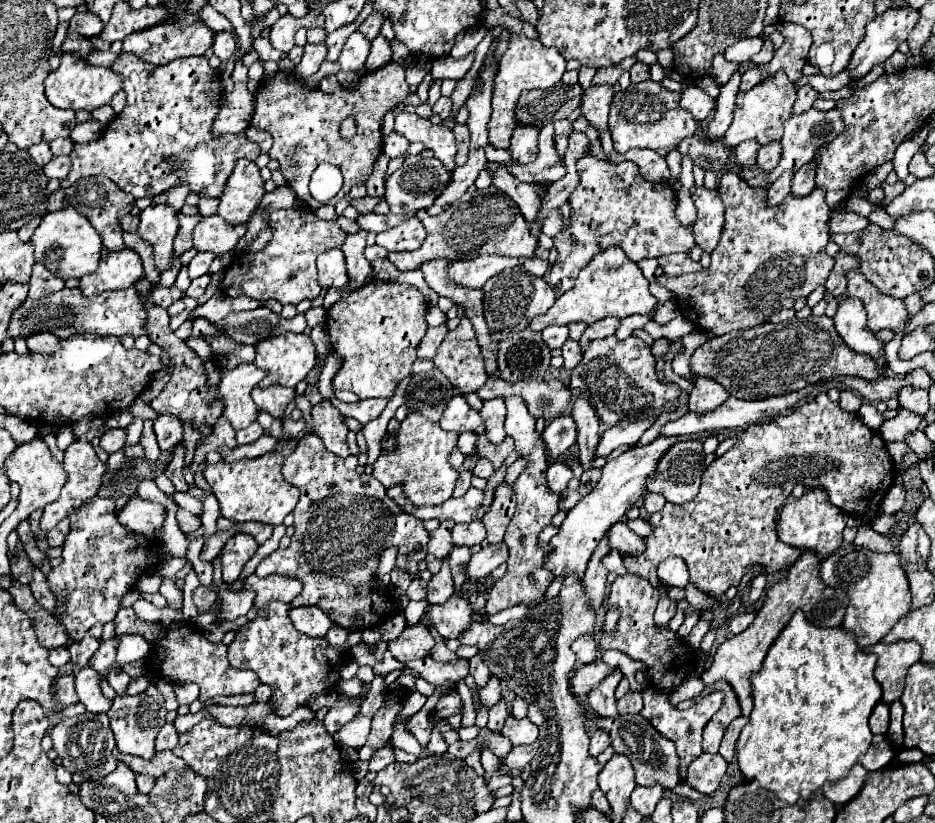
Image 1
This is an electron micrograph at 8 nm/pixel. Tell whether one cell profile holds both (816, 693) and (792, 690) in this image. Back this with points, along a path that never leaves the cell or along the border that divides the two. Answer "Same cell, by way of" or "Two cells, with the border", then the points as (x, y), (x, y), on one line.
Same cell, by way of (801, 693)

